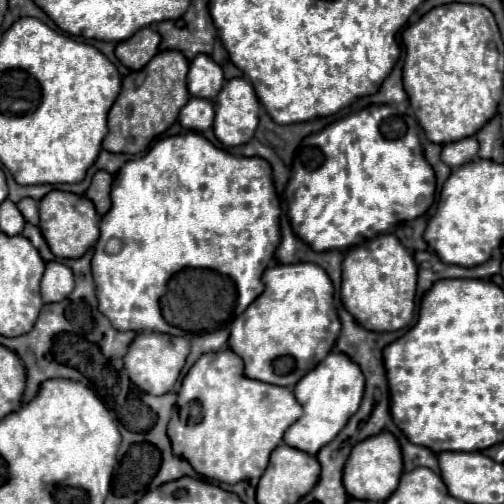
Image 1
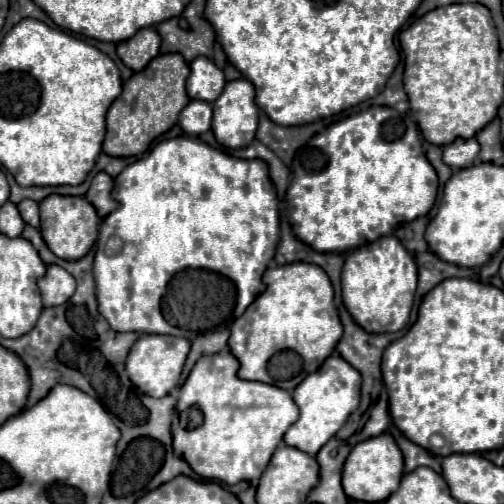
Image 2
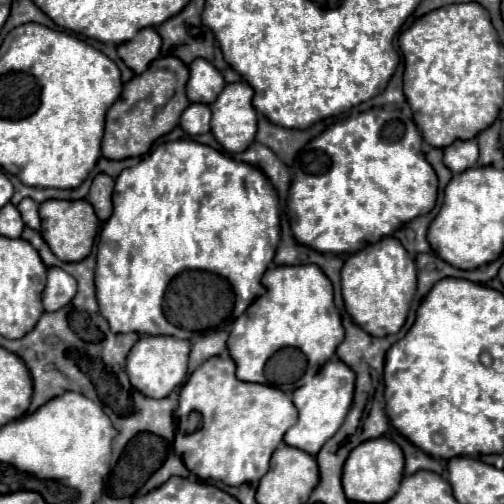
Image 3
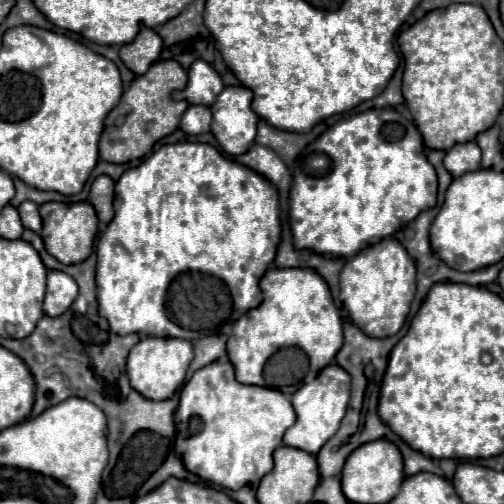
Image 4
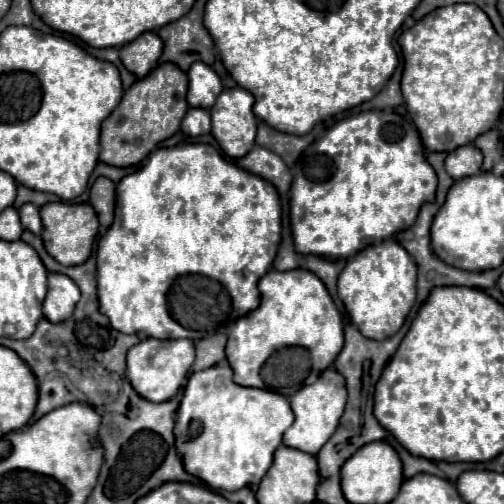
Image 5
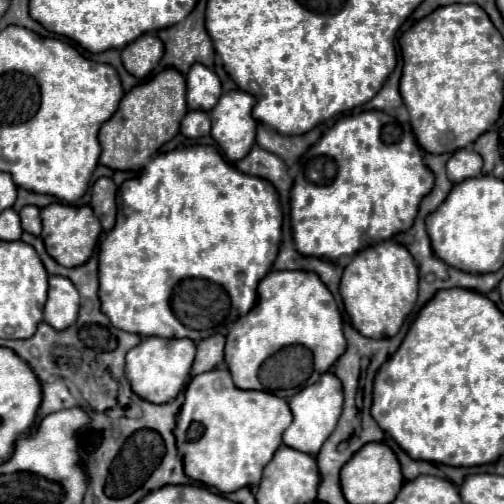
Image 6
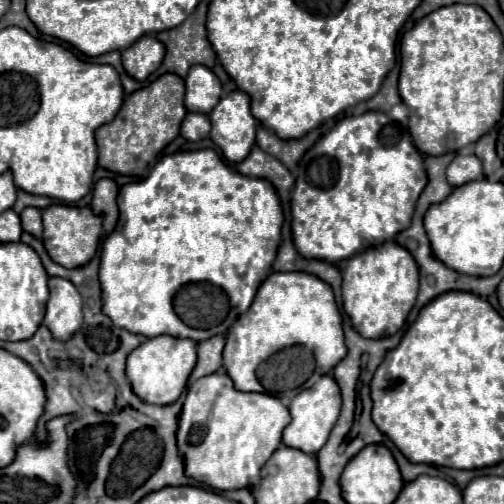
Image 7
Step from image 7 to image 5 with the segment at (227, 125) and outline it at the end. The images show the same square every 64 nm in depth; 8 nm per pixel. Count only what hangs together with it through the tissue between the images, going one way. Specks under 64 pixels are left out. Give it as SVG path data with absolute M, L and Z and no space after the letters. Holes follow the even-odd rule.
M244 88L224 90L212 112L212 136L230 158L242 158L250 152L256 138L256 116L252 112L252 94Z

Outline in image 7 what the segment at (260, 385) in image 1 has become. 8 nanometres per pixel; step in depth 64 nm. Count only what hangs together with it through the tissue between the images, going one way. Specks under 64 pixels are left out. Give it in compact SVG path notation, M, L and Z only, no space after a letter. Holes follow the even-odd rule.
M214 372L196 380L188 390L178 426L178 450L184 456L186 476L212 486L214 490L252 488L260 484L260 468L282 442L282 430L290 424L290 412L282 399L273 394L234 390L226 372Z

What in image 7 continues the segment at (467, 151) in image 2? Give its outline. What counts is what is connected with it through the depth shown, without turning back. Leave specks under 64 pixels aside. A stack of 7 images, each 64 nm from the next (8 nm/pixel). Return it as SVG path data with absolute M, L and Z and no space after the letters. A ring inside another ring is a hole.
M458 154L452 164L446 170L448 184L460 186L468 180L480 180L482 178L482 164L474 154Z

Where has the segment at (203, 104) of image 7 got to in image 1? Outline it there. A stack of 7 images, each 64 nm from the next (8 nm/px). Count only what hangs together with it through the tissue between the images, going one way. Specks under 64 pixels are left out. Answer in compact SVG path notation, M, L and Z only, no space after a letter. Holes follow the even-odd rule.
M198 54L190 62L188 72L188 92L196 98L214 100L224 86L224 72L222 68L206 54Z

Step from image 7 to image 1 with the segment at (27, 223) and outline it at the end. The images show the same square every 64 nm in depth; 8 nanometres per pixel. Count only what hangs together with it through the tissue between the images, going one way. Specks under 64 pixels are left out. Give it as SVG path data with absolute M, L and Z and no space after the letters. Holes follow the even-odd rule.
M24 198L24 200L18 202L18 208L20 208L20 212L22 212L22 216L24 216L26 222L38 226L38 202L36 200Z

